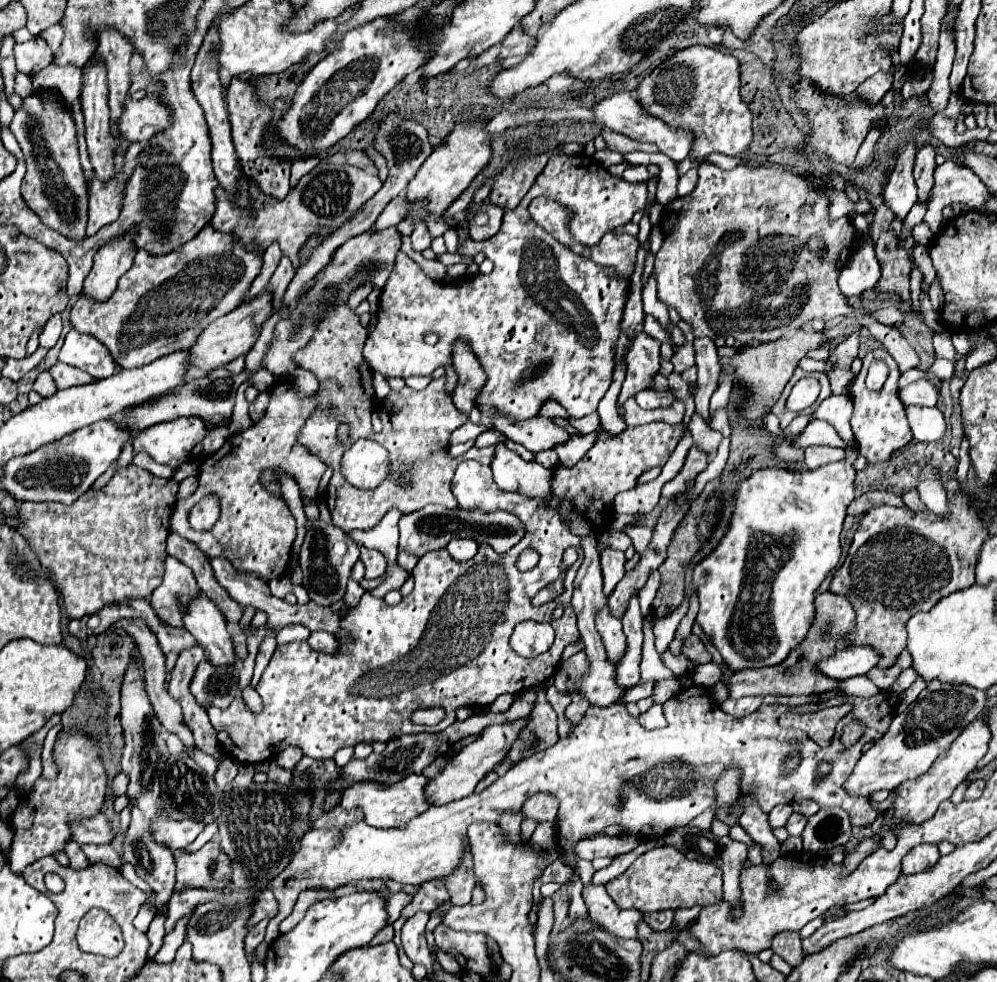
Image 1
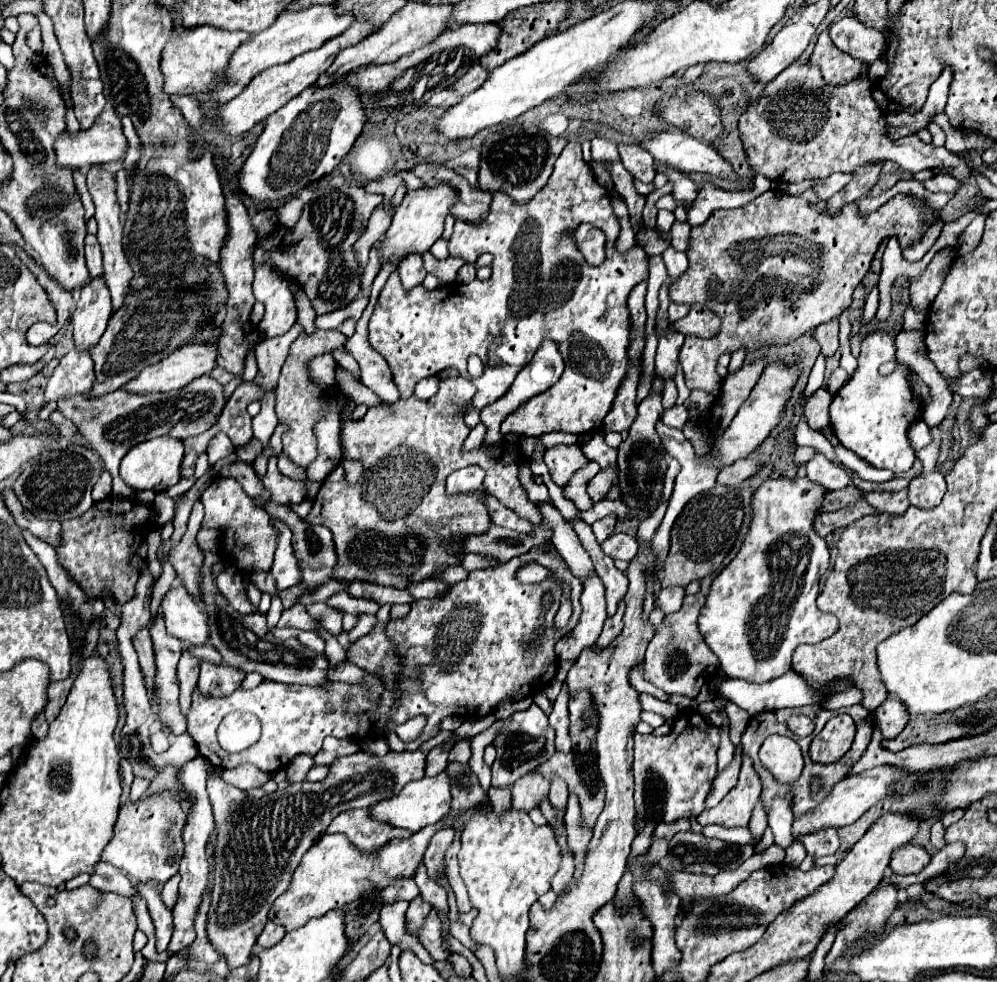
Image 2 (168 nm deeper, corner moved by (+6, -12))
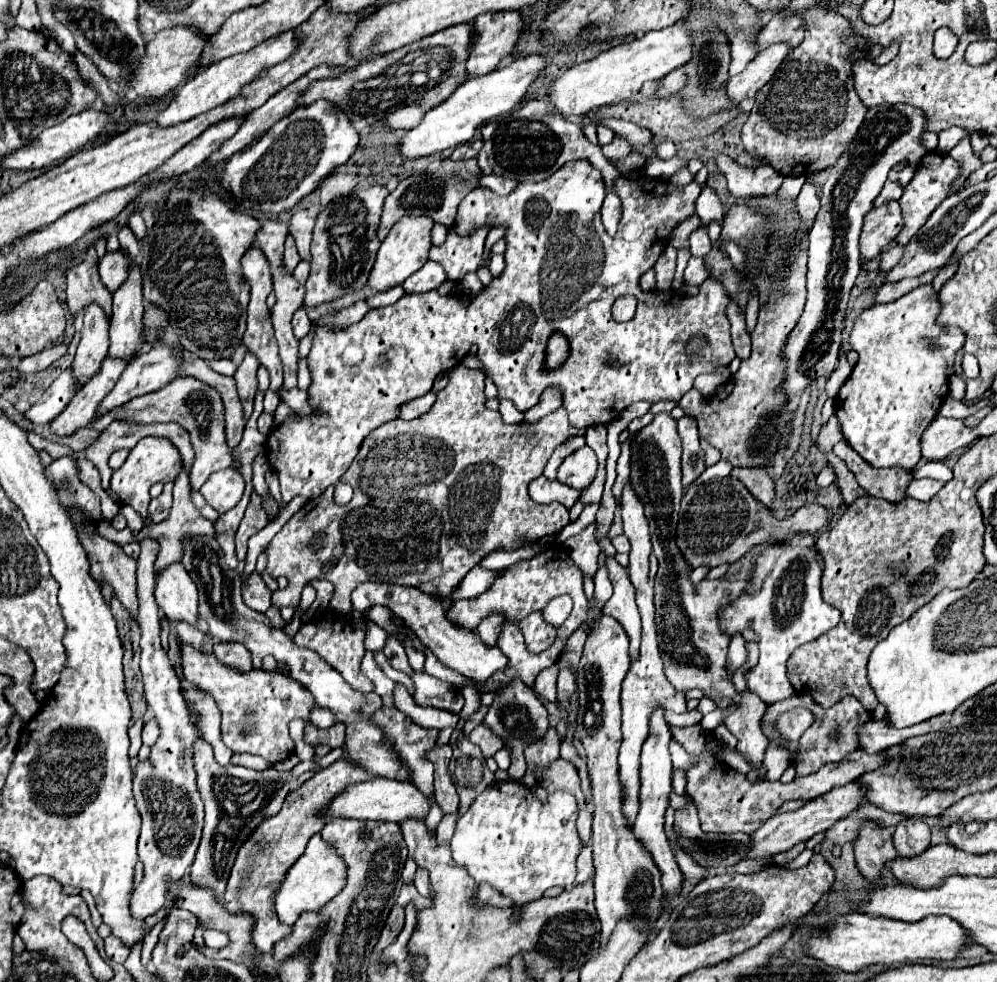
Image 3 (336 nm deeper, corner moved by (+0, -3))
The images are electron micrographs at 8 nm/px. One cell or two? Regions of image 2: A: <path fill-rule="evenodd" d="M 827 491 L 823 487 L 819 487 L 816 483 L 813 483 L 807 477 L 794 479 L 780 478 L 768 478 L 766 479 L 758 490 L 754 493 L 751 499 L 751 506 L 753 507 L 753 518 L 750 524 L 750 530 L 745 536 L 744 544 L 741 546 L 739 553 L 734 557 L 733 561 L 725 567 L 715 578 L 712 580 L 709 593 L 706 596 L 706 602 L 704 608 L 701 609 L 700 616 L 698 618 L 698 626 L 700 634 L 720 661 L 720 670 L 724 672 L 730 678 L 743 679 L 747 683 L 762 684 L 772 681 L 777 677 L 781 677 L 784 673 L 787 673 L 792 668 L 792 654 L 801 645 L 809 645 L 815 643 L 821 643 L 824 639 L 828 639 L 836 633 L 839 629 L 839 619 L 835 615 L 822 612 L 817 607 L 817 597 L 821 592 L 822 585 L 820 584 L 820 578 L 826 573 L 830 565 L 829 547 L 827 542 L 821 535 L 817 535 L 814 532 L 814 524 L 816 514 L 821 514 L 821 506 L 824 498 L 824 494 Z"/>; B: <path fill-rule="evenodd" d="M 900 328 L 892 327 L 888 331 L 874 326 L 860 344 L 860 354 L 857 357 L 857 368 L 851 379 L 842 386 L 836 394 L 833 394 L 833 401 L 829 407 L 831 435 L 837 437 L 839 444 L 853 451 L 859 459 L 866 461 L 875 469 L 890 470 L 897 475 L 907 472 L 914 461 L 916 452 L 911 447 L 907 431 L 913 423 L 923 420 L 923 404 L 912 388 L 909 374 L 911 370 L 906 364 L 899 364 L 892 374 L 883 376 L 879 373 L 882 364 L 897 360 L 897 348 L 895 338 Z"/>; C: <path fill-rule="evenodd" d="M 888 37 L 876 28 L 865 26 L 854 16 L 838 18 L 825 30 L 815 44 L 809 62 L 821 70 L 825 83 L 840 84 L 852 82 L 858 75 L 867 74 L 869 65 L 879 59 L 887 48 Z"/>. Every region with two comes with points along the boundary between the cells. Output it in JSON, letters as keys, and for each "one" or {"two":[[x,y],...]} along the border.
{"A":"one","B":"one","C":{"two":[[827,30],[831,42],[837,48],[850,56],[858,58],[868,66]]}}

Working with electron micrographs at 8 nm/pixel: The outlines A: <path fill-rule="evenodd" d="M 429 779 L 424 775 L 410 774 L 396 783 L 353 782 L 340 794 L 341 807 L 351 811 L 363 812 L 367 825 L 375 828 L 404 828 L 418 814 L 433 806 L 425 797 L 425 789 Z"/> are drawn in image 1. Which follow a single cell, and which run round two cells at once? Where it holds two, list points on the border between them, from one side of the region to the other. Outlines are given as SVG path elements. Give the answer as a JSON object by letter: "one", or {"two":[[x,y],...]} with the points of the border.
{"A":"one"}

